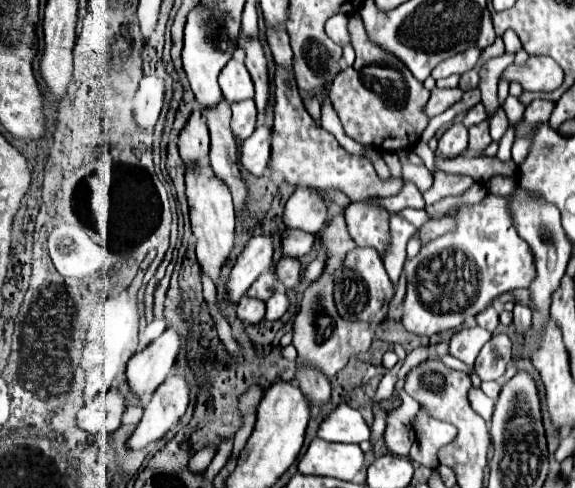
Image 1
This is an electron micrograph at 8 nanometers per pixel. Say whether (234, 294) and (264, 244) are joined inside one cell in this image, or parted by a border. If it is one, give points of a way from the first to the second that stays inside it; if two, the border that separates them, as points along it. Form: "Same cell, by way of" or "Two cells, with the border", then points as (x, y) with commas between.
Same cell, by way of (264, 256)

